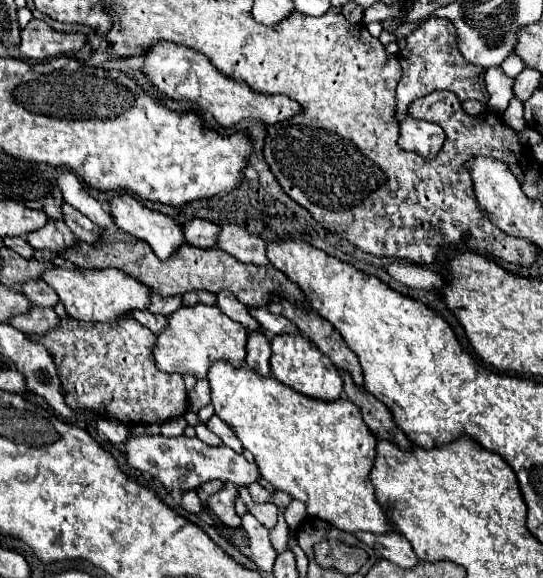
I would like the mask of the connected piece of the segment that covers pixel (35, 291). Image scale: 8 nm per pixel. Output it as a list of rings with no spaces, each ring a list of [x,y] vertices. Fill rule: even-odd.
[[[27,280],[27,284],[23,284],[23,288],[19,288],[19,290],[35,306],[49,306],[49,308],[53,308],[59,302],[59,296],[55,294],[55,290],[49,288],[43,280]]]

